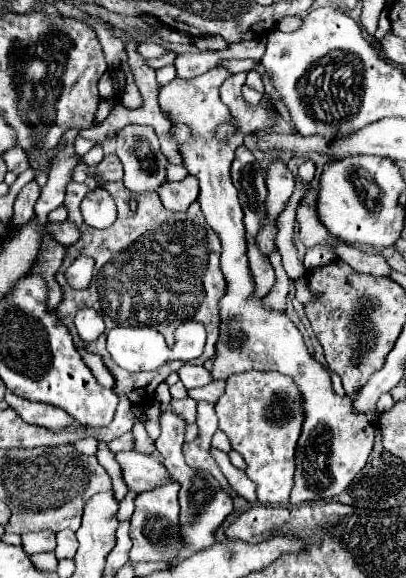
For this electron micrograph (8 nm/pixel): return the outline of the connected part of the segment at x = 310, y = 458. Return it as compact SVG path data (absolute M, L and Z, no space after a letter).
M226 67L210 69L208 73L182 81L174 79L170 85L160 87L160 109L172 123L186 123L194 131L194 139L180 147L184 155L184 165L192 177L200 183L198 203L206 217L206 223L218 233L222 243L220 269L226 279L226 293L220 299L220 339L216 341L216 357L214 367L210 371L212 381L226 379L234 373L244 373L250 369L260 371L278 371L290 375L302 391L304 397L304 427L296 447L296 475L294 489L290 495L292 505L300 505L306 501L330 501L334 495L342 493L356 473L366 465L366 459L372 451L378 417L370 415L354 415L352 401L348 395L340 397L332 391L330 373L312 359L308 347L296 325L276 309L264 307L262 297L254 297L254 279L250 275L248 257L246 257L246 239L244 239L244 223L242 223L242 207L238 203L238 191L230 179L230 165L234 159L236 147L242 143L242 135L220 141L214 133L216 125L230 119L228 107L220 101L218 89L232 73Z

